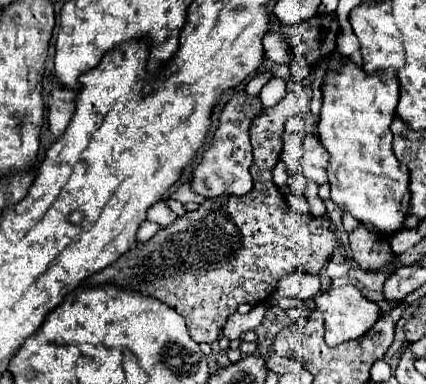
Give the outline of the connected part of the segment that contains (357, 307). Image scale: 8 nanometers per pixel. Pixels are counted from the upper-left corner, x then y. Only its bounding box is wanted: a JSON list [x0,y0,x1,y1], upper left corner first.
[314,285,380,347]

